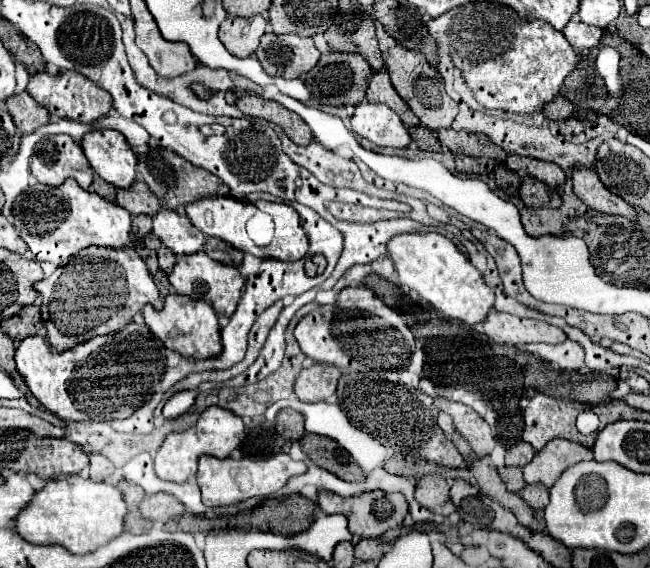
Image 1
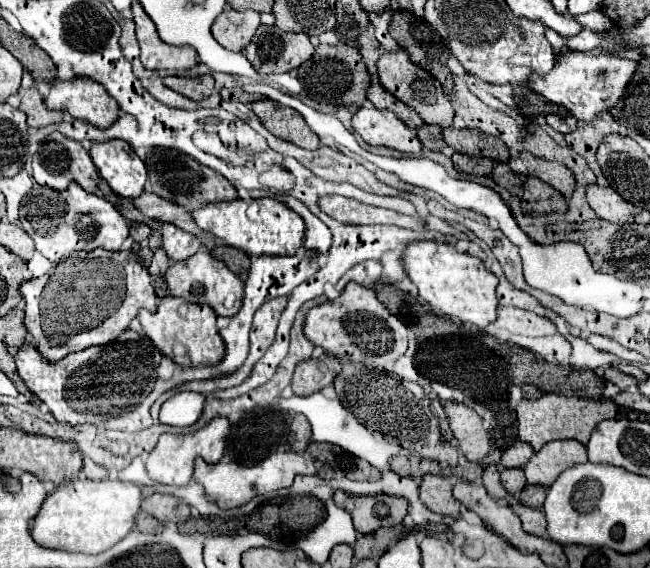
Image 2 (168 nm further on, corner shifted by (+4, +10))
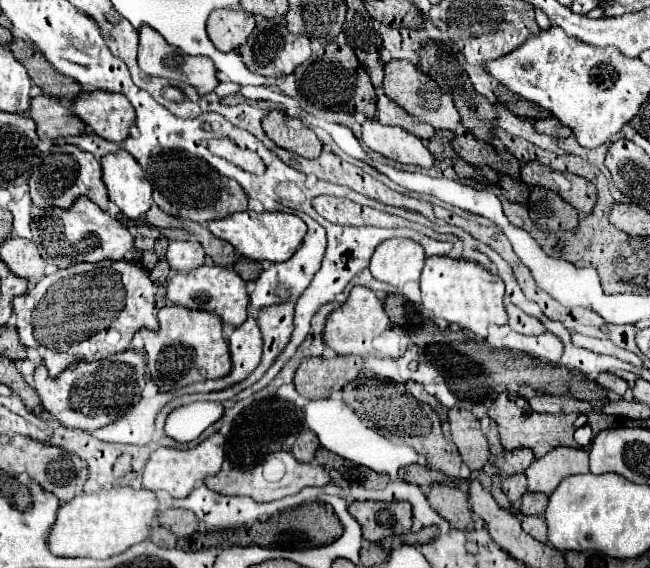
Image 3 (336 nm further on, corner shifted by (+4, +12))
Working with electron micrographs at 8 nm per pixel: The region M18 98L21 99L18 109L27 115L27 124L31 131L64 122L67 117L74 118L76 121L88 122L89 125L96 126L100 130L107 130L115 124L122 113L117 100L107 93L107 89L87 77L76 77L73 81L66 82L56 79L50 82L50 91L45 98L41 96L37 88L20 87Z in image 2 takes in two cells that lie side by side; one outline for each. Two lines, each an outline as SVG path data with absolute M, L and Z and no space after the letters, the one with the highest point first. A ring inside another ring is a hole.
M76 77L73 81L66 82L56 79L50 82L50 91L44 101L48 108L63 112L76 121L88 122L100 130L113 126L122 113L117 100L107 93L107 89L87 77Z
M20 87L18 98L21 99L18 109L27 115L27 124L31 131L64 122L64 119L67 118L67 114L48 108L37 88L24 89Z

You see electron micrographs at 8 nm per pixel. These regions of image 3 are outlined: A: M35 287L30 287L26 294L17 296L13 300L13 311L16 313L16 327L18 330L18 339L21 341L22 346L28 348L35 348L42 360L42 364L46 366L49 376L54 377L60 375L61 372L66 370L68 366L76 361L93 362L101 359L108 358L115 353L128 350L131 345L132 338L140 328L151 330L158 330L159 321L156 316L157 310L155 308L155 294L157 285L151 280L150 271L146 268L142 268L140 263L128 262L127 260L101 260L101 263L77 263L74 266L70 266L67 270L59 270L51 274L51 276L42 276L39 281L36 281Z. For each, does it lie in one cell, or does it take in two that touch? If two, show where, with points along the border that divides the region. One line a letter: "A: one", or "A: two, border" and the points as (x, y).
A: one

